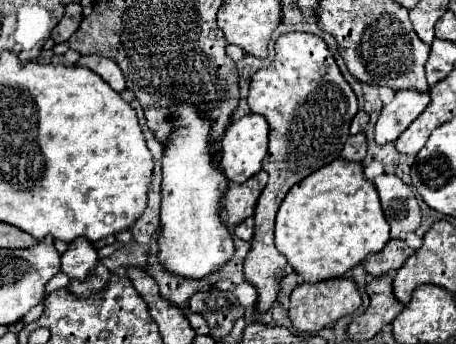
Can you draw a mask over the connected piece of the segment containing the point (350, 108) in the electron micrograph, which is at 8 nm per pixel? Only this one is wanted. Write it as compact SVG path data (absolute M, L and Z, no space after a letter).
M285 33L275 43L273 63L253 75L247 103L251 113L263 115L269 123L269 151L263 159L269 183L261 191L255 207L255 233L243 263L245 281L257 289L255 309L265 313L275 303L281 289L277 269L287 265L285 257L281 257L273 245L275 213L295 183L341 155L345 139L349 137L349 121L357 113L357 97L343 79L331 51L319 35Z

